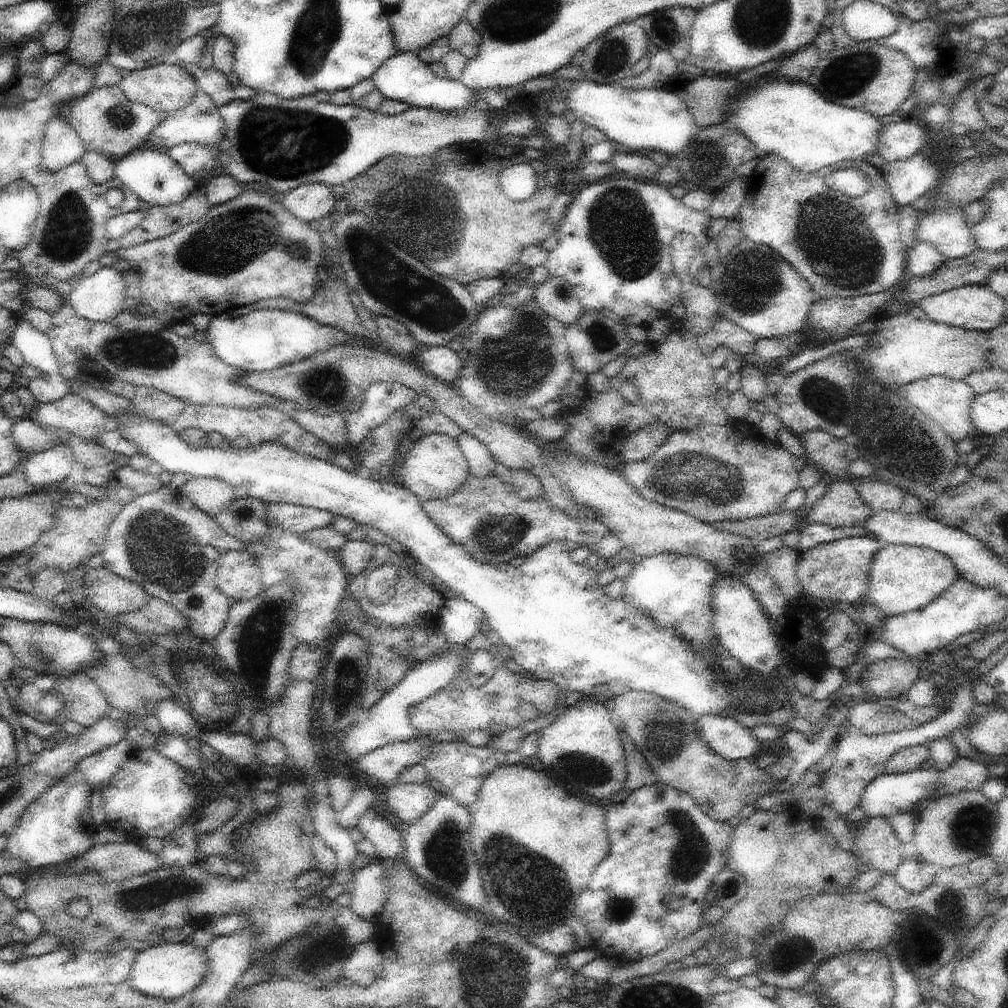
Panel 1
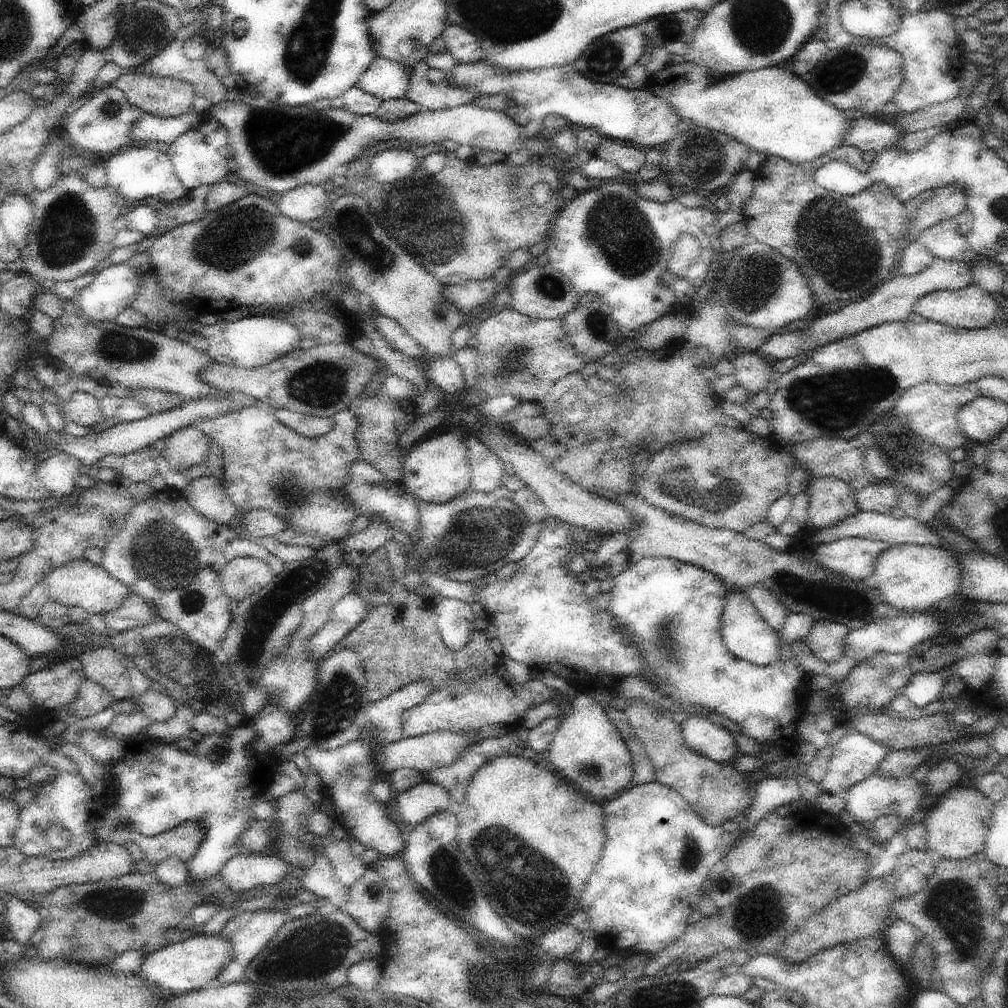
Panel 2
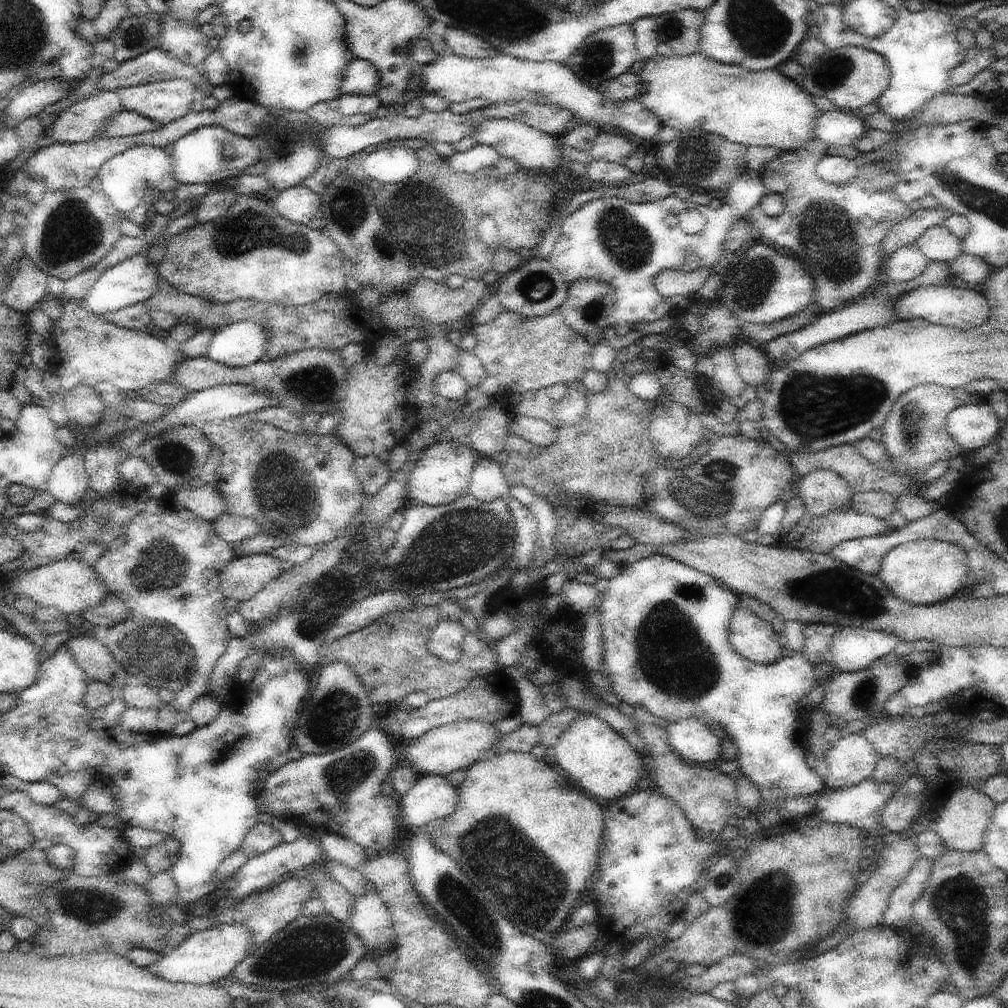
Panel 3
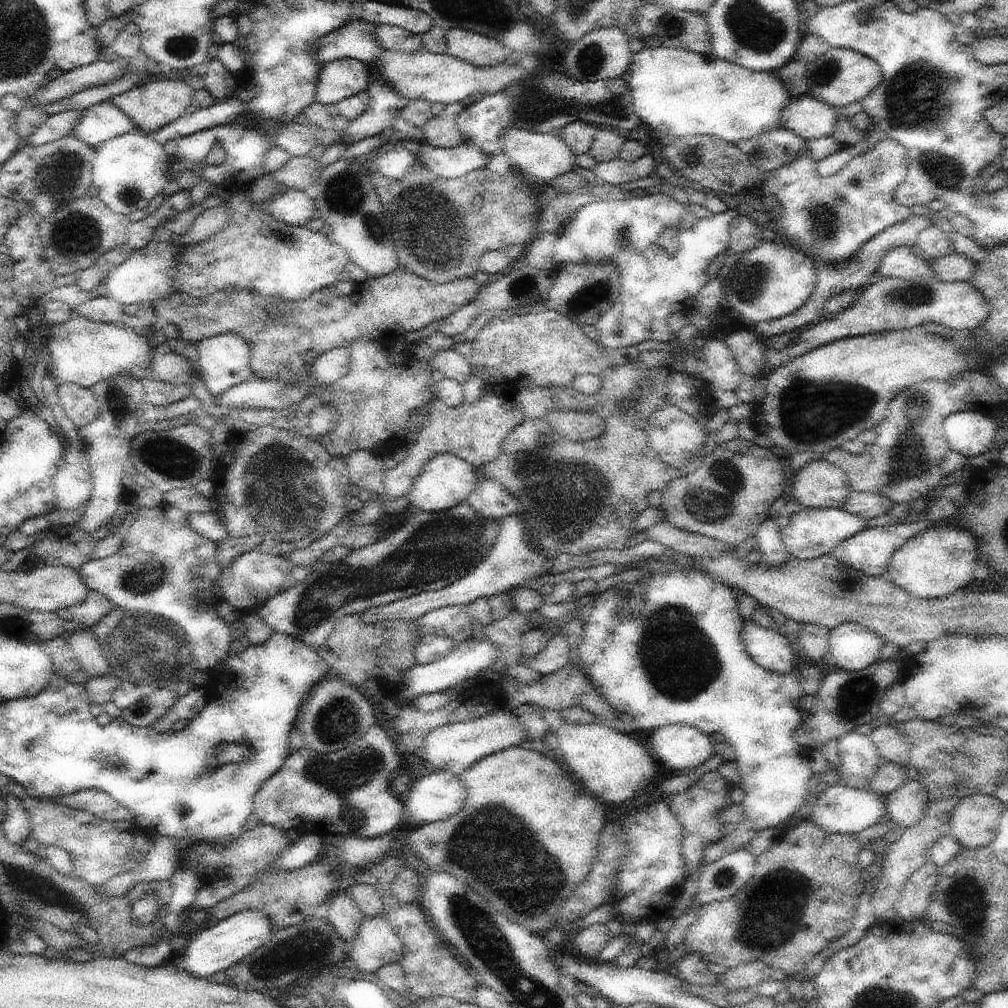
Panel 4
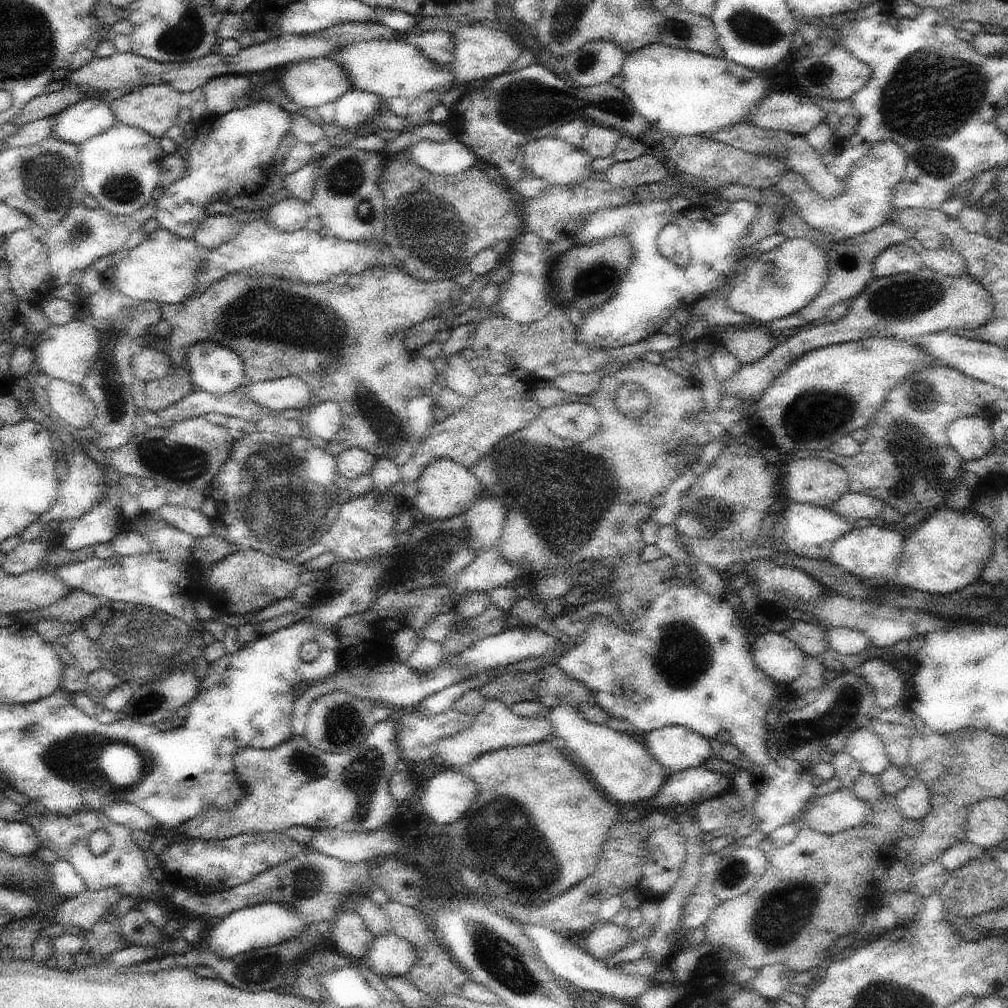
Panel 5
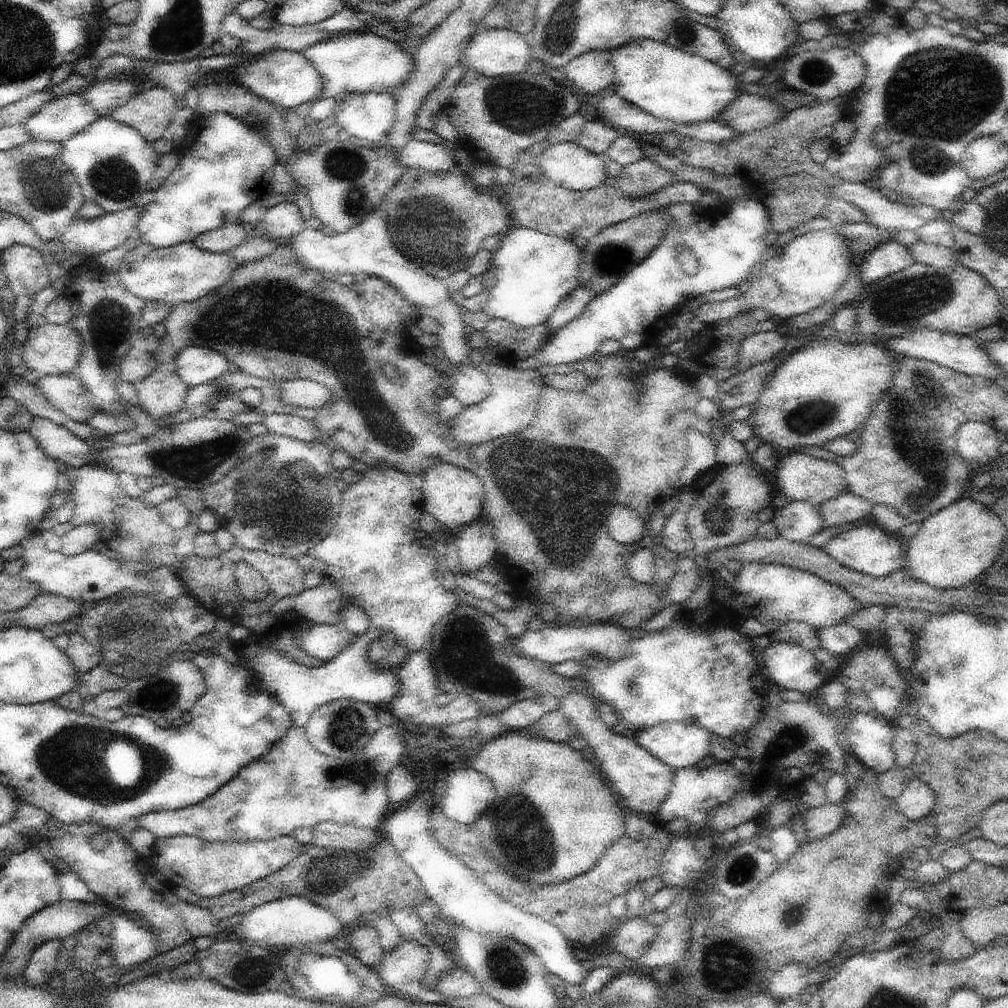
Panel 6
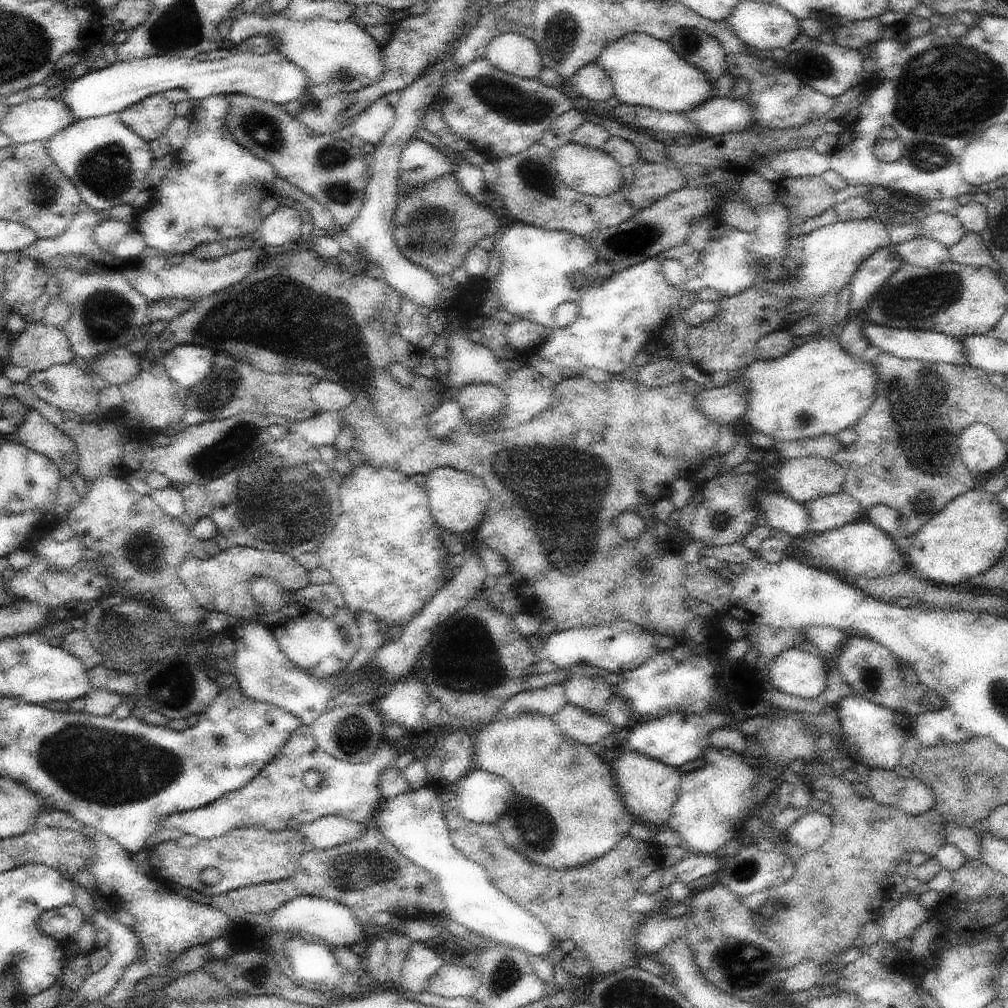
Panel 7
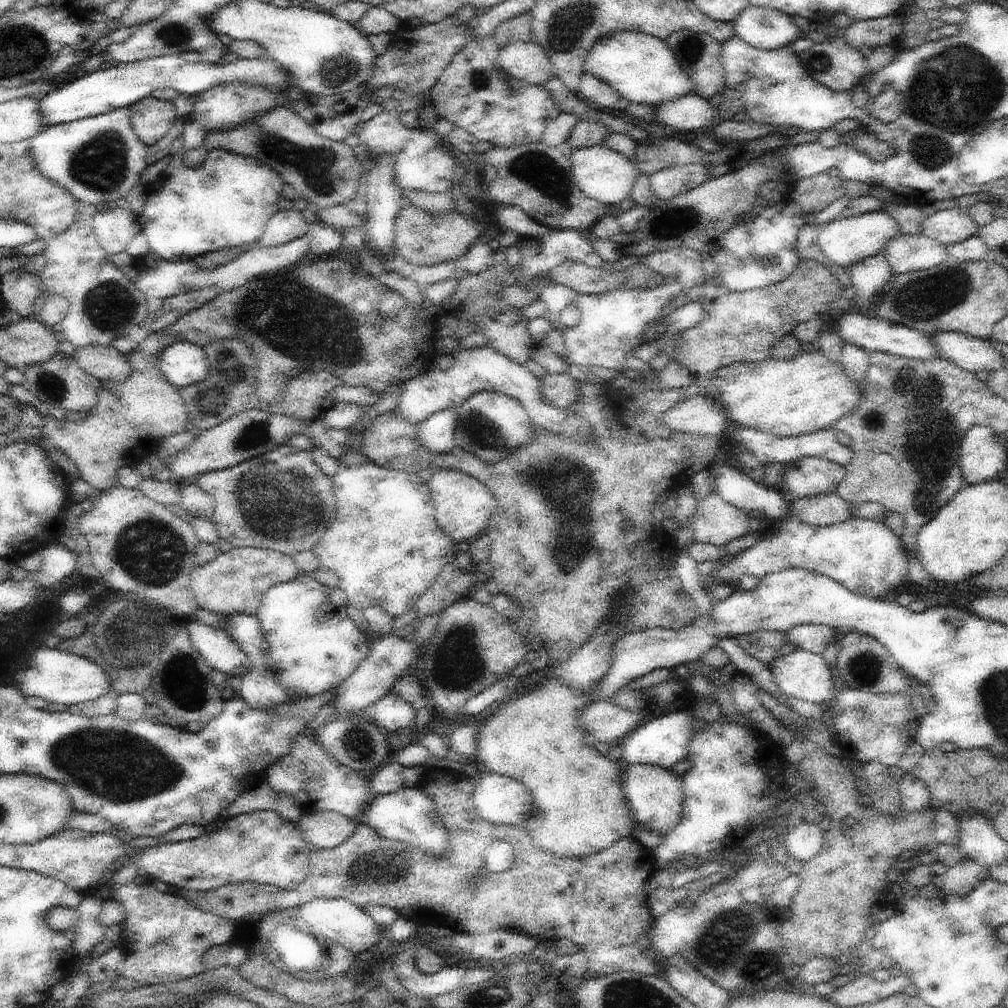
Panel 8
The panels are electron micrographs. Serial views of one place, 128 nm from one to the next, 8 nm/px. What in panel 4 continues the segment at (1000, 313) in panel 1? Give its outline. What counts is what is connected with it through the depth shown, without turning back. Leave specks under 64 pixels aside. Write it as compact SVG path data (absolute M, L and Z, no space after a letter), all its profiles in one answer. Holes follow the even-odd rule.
M877 276L862 290L849 310L844 310L838 316L822 318L818 325L802 329L786 351L777 352L770 349L767 353L767 366L773 370L780 369L817 347L842 338L872 332L906 330L932 322L958 331L964 329L973 331L986 323L990 314L992 314L990 303L972 282L948 282L937 276L914 280Z

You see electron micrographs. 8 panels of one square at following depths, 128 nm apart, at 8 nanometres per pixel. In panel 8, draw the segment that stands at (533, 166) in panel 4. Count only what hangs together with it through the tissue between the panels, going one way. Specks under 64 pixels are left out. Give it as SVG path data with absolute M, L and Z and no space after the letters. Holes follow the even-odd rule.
M604 143L591 147L575 148L572 150L571 173L573 174L579 189L590 198L607 205L618 204L630 198L632 189L640 175L640 168L633 162L633 158L626 158L624 154L612 150Z

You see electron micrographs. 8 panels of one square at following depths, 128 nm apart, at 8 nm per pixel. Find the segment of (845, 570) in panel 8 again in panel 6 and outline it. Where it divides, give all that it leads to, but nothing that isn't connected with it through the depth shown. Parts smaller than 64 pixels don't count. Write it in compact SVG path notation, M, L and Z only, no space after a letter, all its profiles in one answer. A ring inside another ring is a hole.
M862 524L859 528L842 532L830 540L823 550L844 567L873 578L889 576L905 566L904 542L876 524Z

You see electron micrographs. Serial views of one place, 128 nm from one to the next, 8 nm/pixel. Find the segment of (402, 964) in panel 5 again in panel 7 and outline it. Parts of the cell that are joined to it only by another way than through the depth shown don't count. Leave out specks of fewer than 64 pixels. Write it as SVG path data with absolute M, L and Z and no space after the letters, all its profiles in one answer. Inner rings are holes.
M414 941L412 948L402 966L402 982L399 992L420 994L426 992L430 978L436 974L444 964L436 951L426 948L421 941Z

